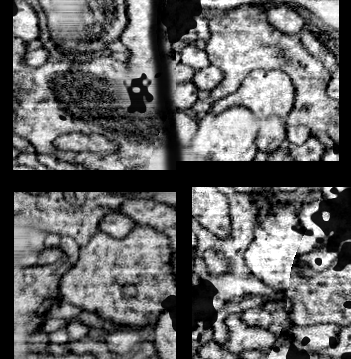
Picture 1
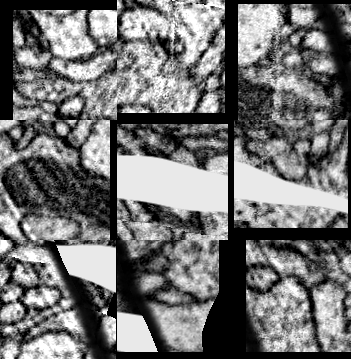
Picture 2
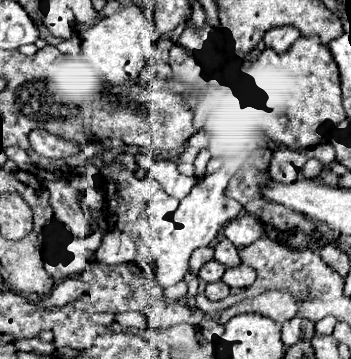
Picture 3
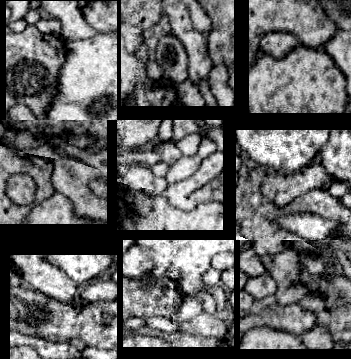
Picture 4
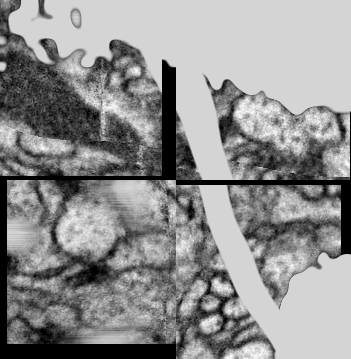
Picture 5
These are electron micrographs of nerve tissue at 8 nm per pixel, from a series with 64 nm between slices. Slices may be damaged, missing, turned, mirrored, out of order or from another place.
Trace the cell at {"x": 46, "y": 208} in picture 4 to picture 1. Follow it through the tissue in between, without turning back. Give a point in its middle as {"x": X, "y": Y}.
{"x": 285, "y": 257}

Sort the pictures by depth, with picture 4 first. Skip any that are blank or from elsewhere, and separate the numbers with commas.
4, 3, 2, 5, 1

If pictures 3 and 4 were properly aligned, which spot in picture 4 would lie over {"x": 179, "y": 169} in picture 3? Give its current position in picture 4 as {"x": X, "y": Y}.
{"x": 153, "y": 171}

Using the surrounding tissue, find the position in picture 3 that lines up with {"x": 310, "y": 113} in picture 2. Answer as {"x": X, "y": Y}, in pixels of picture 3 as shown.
{"x": 183, "y": 123}

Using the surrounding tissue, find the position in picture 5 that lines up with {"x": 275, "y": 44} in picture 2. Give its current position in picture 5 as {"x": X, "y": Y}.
{"x": 100, "y": 66}

